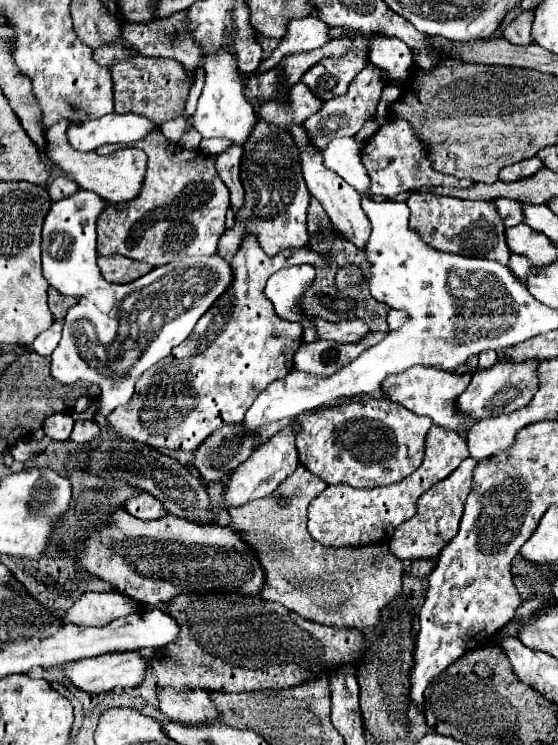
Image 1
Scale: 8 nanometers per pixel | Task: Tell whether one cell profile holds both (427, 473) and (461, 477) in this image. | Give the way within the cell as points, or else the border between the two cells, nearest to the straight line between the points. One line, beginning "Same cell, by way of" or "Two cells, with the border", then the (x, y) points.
Two cells, with the border (389, 543), (395, 529), (401, 523), (407, 522), (411, 517), (415, 516), (419, 497), (437, 483), (449, 477), (470, 456)

